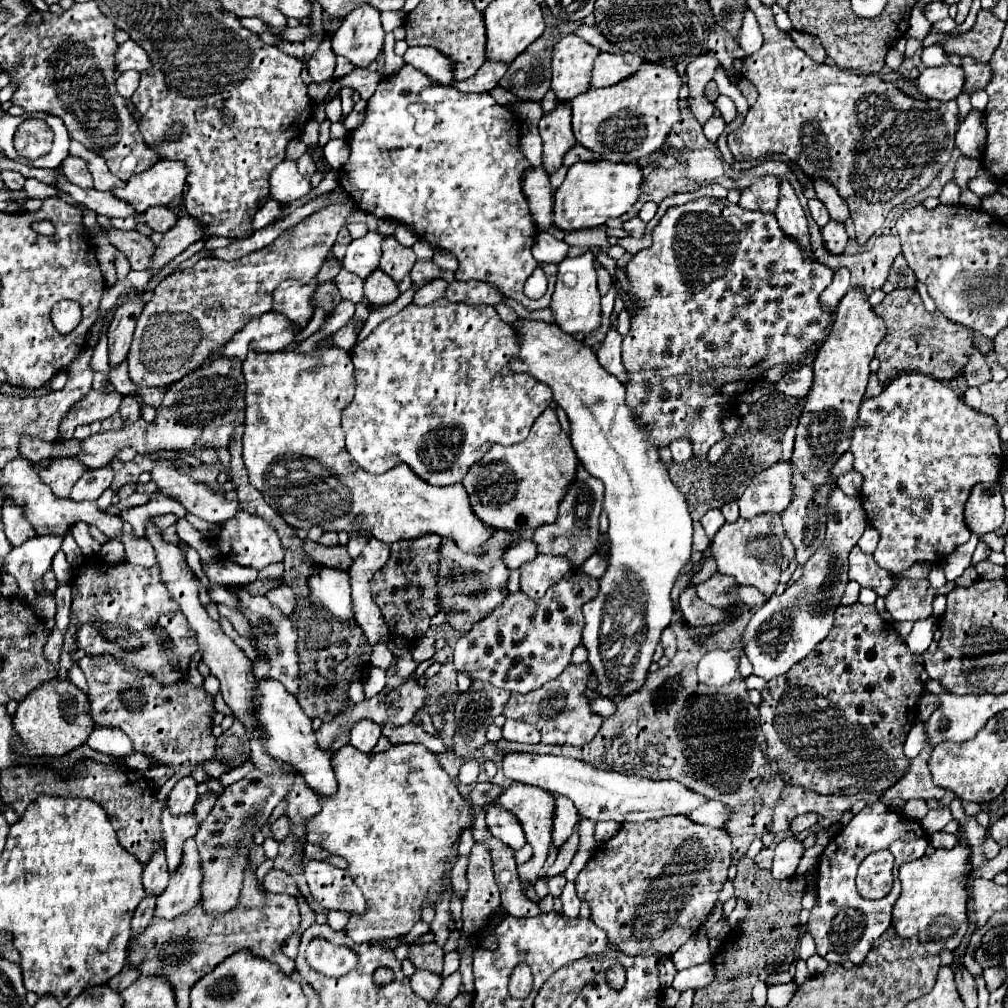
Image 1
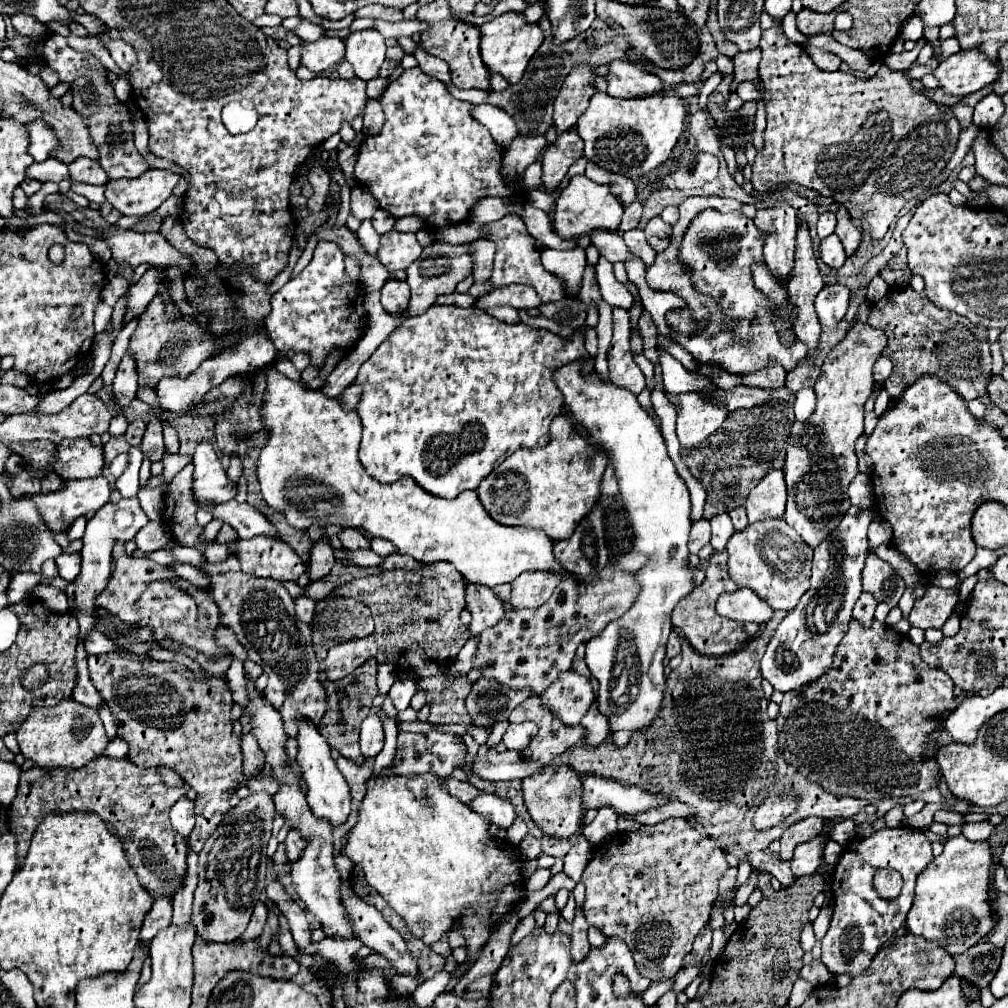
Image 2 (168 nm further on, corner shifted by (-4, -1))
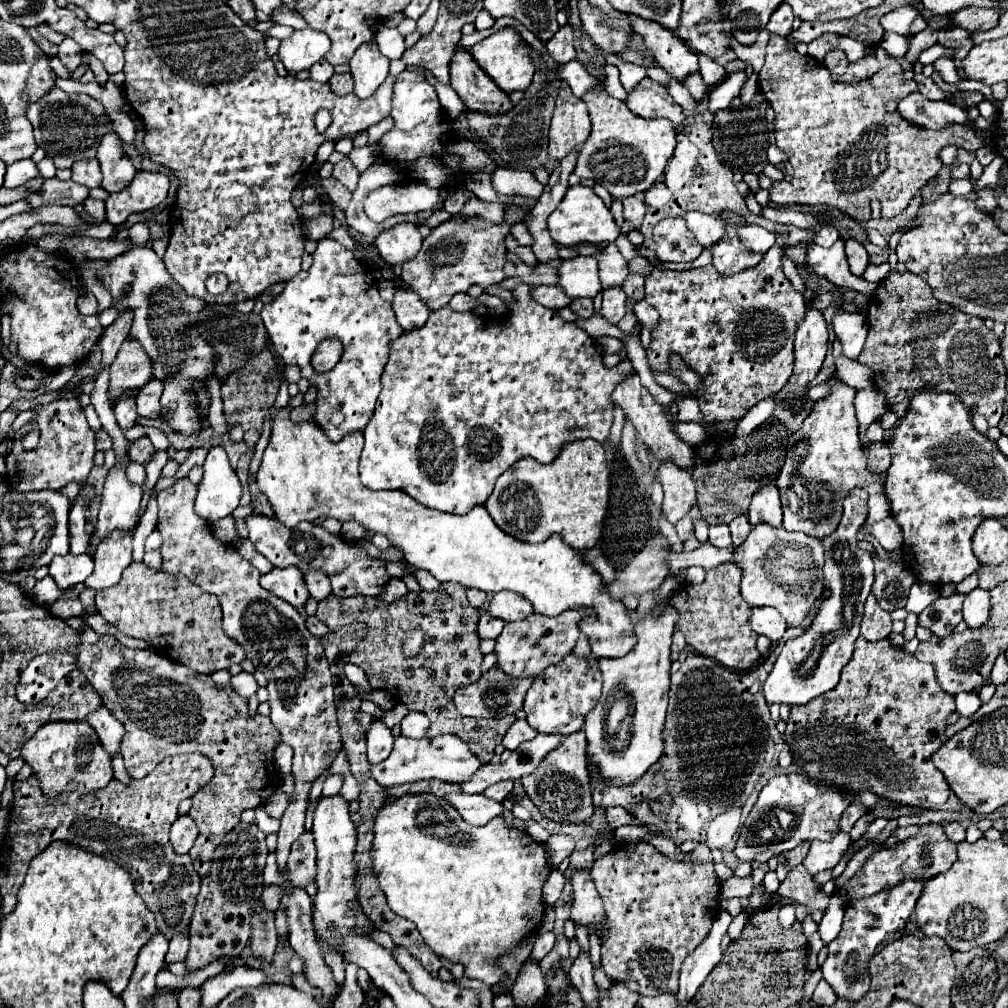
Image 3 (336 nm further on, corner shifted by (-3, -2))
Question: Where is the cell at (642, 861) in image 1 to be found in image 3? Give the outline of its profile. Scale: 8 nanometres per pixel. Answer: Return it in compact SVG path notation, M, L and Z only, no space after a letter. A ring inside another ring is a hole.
M650 843L620 845L614 853L596 859L590 875L604 901L606 937L602 945L602 967L612 981L622 981L638 995L662 995L678 991L678 971L686 955L690 955L708 935L714 917L718 915L720 879L714 873L711 850L701 843L692 851L700 861L678 863L658 853Z

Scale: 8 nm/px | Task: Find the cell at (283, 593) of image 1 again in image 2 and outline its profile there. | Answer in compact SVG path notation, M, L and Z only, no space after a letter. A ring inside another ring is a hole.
M299 596L295 598L295 614L301 622L309 624L311 618L313 618L313 612L315 612L315 600L307 598L307 596Z

